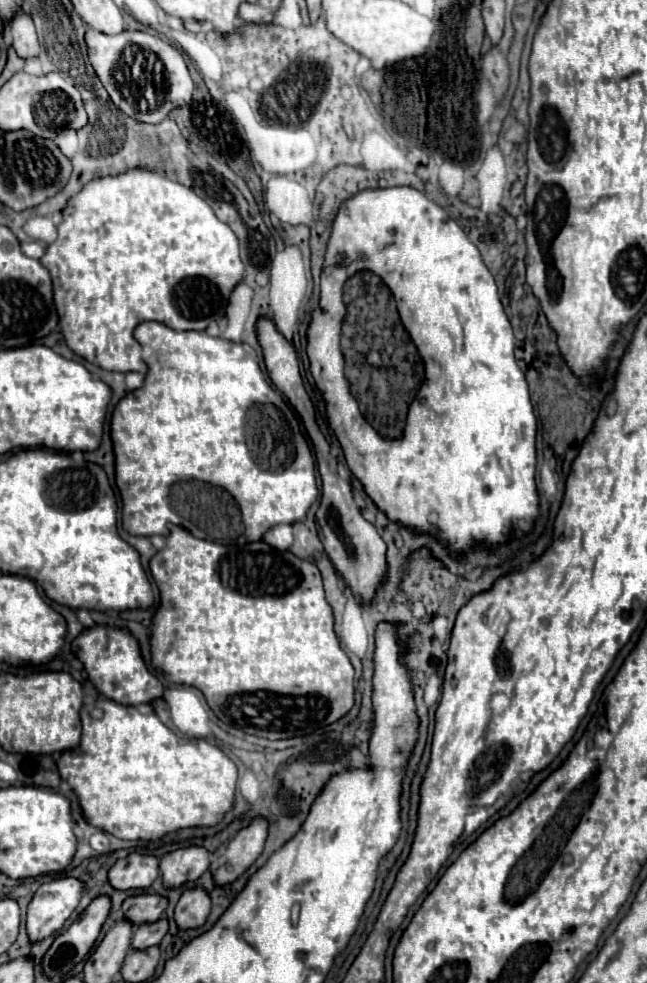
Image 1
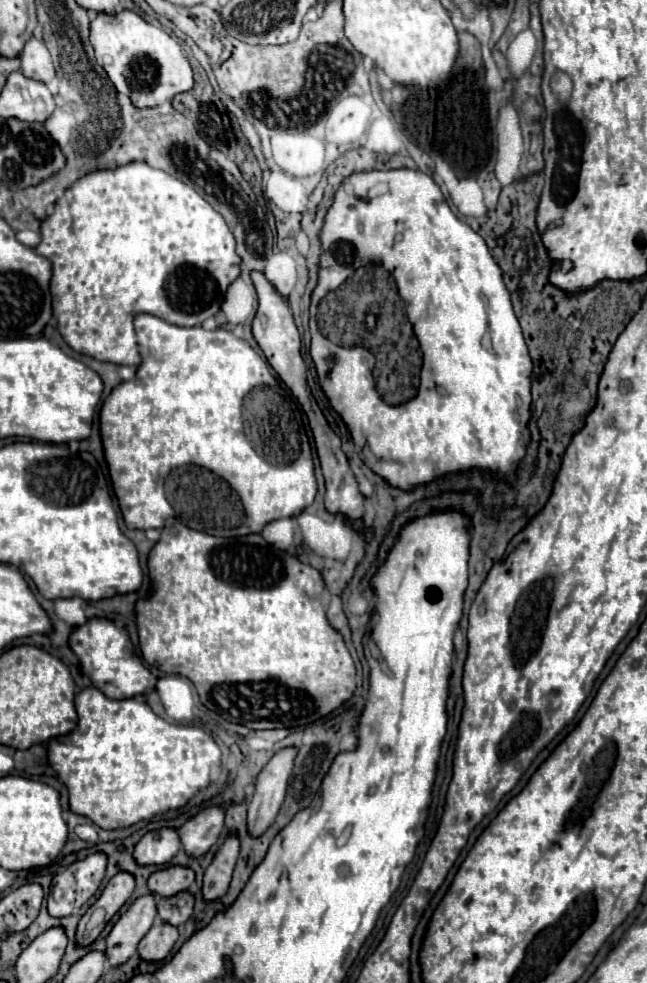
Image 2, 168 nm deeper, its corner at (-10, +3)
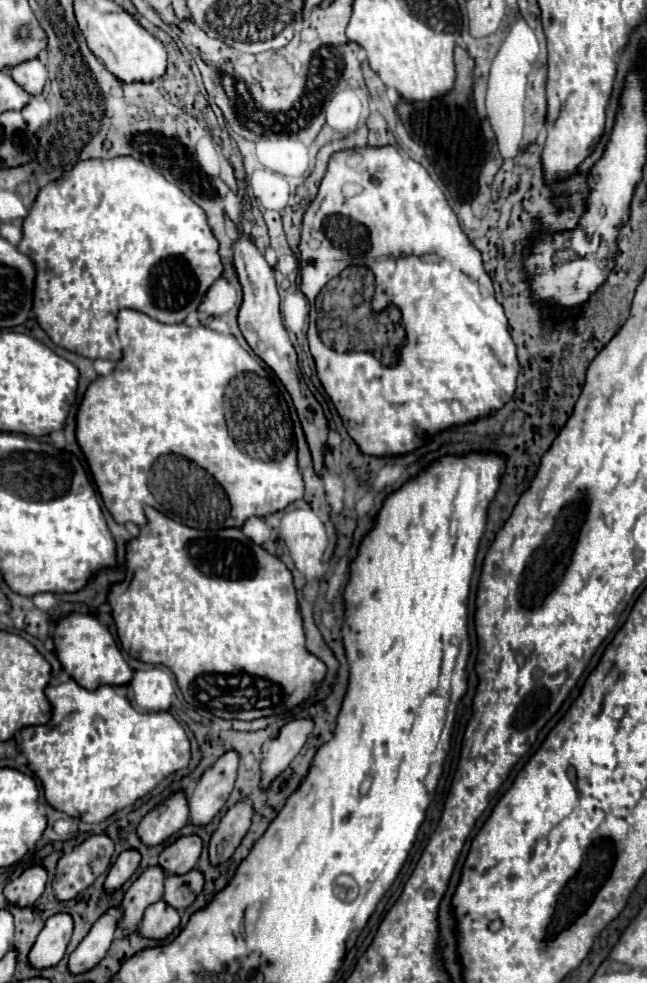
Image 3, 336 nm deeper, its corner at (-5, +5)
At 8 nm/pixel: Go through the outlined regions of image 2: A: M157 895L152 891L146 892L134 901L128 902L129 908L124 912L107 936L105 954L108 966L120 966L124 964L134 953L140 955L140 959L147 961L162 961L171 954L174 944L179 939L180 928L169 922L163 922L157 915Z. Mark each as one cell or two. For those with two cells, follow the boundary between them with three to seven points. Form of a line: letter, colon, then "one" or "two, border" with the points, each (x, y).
A: two, border (157, 916), (137, 943), (137, 952)

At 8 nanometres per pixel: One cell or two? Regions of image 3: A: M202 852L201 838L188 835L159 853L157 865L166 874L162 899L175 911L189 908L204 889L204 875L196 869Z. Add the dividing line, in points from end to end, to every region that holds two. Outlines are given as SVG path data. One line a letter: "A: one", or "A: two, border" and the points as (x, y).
A: two, border (195, 869), (180, 875), (166, 875)

